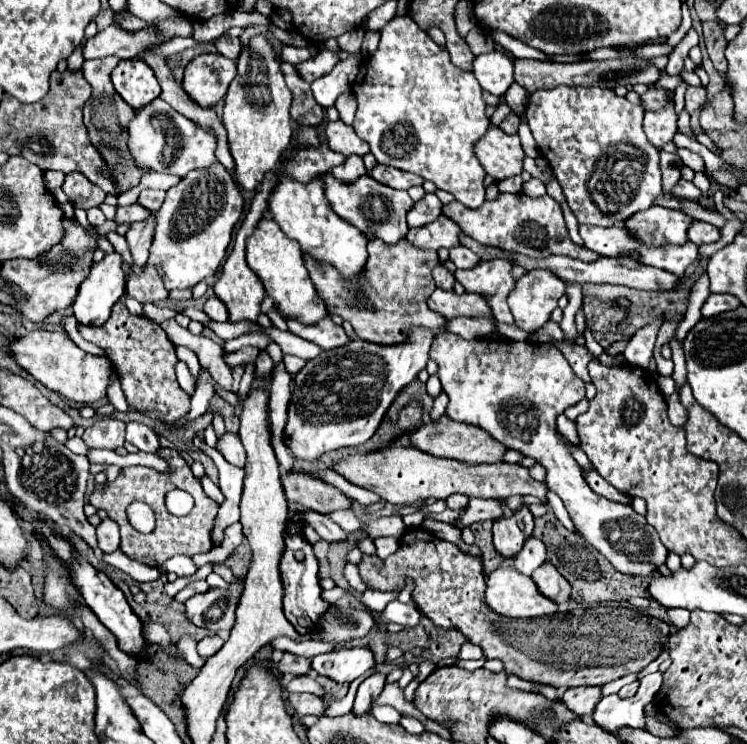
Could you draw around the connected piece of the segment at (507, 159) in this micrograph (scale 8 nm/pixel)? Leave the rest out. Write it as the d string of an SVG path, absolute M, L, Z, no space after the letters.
M490 125L486 135L474 143L474 153L484 171L498 181L522 171L524 151L520 137L510 137L496 125Z

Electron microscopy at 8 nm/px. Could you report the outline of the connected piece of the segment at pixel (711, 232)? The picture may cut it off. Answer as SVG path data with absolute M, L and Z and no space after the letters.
M694 221L692 227L690 227L690 233L688 233L690 241L696 243L696 245L702 245L702 243L714 243L720 239L720 229L710 225L710 223L704 223L704 221Z

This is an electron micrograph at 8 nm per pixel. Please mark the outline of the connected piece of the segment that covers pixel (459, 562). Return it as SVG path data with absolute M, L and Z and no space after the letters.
M406 527L402 537L400 537L400 547L394 555L390 555L388 559L380 559L378 555L362 555L362 561L358 563L358 569L360 569L360 577L362 581L368 585L368 589L378 589L378 591L402 591L406 587L406 579L410 577L414 581L414 591L412 591L412 601L418 605L418 609L438 627L442 629L456 629L460 631L470 643L482 647L484 651L484 657L486 659L500 659L504 663L504 671L506 673L512 673L512 675L518 675L520 679L528 679L528 681L536 681L536 683L544 683L544 685L552 685L552 687L580 687L580 685L604 685L604 683L610 683L618 677L624 677L628 673L638 673L642 671L650 661L654 661L660 653L660 639L662 639L662 645L664 641L668 639L670 635L670 627L660 621L660 619L654 619L650 615L644 615L644 613L638 613L638 611L632 611L632 609L614 609L614 607L594 607L594 609L588 609L580 613L580 617L576 617L574 613L568 613L568 615L562 615L562 613L556 613L556 615L550 615L550 617L534 617L534 619L510 619L510 617L502 617L498 615L496 611L492 611L484 599L484 593L486 593L486 581L482 577L482 563L480 559L476 557L470 557L466 553L462 553L454 543L448 543L448 541L442 541L438 539L434 533L422 529L422 527Z

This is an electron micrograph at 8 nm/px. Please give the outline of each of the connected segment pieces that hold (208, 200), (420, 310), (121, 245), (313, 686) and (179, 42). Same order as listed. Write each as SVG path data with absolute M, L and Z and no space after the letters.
M220 163L202 171L190 171L178 185L168 189L162 207L154 215L156 229L148 257L148 265L158 269L168 291L192 289L218 271L242 207L242 193Z
M372 239L368 243L368 255L366 275L358 287L346 287L346 283L338 283L338 271L334 271L334 267L322 267L322 263L314 263L314 259L306 259L304 255L310 279L326 301L328 313L336 313L344 321L350 321L358 339L380 345L400 343L410 325L424 325L434 329L446 321L426 305L426 299L436 289L432 279L432 269L440 263L436 251L416 249L406 239L396 245Z
M112 231L106 234L105 237L113 245L115 251L122 255L124 261L125 258L132 258L127 241L124 236L121 236L117 232Z
M294 677L294 679L290 679L290 687L288 687L288 691L300 691L300 693L312 693L312 695L322 695L322 687L314 681L314 679L310 679L310 677Z
M176 37L166 44L154 50L154 54L169 57L173 54L178 54L184 49L193 48L201 43L197 42L193 37L182 38Z

